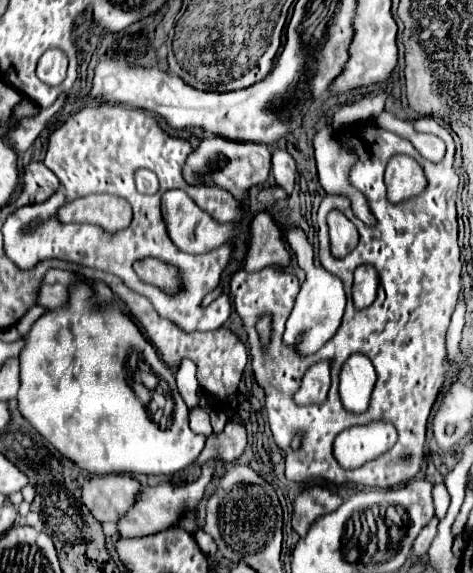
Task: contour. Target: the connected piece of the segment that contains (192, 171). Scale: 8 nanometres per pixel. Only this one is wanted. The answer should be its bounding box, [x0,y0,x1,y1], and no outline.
[183,134,271,212]

